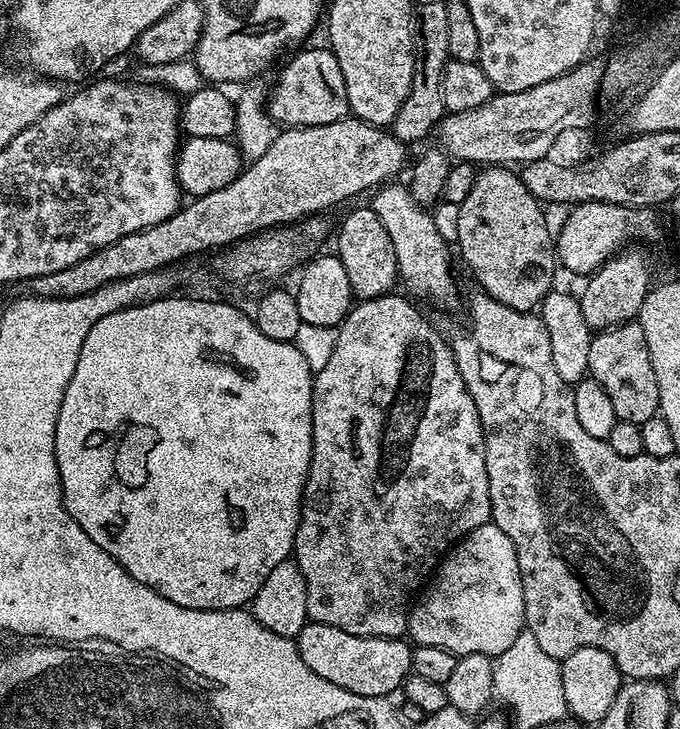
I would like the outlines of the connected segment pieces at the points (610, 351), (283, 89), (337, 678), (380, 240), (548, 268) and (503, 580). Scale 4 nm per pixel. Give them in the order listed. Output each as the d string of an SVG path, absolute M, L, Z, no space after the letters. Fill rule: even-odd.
M640 323L618 324L593 335L588 370L591 379L598 381L602 390L606 390L606 395L614 405L617 420L641 425L659 413L658 382L654 378L650 350L646 346Z
M321 46L298 53L281 70L272 93L267 93L266 107L277 125L284 128L326 126L349 115L346 82L342 78L342 69L338 67L338 58L334 58L331 48Z
M309 622L294 639L298 654L302 654L302 662L306 662L318 678L326 678L326 682L334 682L334 686L350 690L350 694L391 697L391 692L395 688L397 691L412 672L413 645L404 638L387 640L346 634L346 630L338 630L338 626Z
M371 206L352 208L345 214L344 221L336 232L334 255L342 262L346 278L352 287L353 297L357 301L387 296L395 289L392 287L398 284L394 242L390 242L386 226L382 226L382 221L378 219L378 214L374 214Z
M486 166L477 173L474 186L463 202L457 205L454 214L458 229L454 244L478 282L477 287L495 301L519 312L535 311L554 286L554 270L558 266L554 234L545 225L546 218L541 209L541 203L526 190L515 171L504 166Z
M489 522L466 533L437 563L426 587L411 605L407 635L413 645L442 646L442 650L450 650L457 658L466 654L486 654L495 658L502 655L506 646L510 646L525 628L522 578L514 542L510 542L510 537L497 524Z

